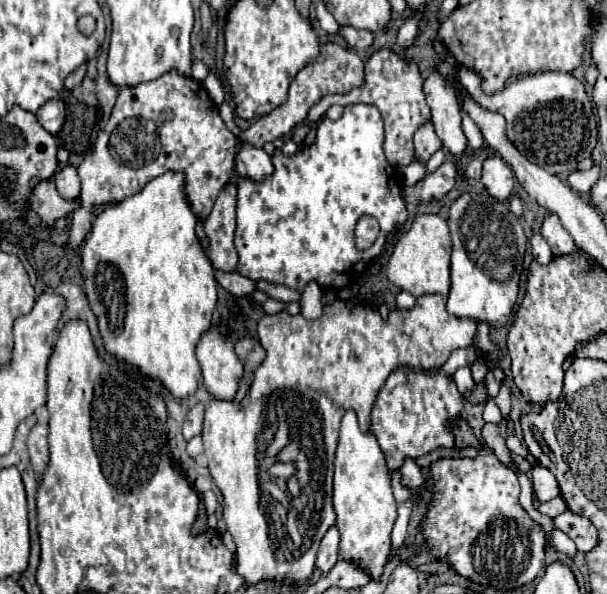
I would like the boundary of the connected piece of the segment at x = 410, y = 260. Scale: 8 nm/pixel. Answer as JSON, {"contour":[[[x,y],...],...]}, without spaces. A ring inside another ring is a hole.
{"contour":[[[420,214],[414,218],[412,228],[400,236],[394,246],[394,252],[388,260],[388,280],[402,290],[408,290],[412,296],[422,294],[442,294],[450,292],[450,234],[448,224],[438,214]]]}

